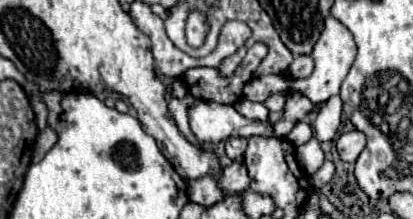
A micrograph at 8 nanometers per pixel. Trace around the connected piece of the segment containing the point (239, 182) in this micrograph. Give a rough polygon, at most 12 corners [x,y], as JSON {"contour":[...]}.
{"contour":[[242,162],[226,166],[220,186],[248,190],[252,178]]}

